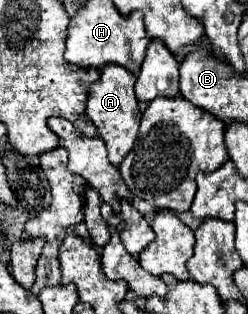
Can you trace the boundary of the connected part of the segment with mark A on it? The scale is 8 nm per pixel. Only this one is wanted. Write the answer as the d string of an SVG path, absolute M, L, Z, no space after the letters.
M105 65L101 71L101 77L97 83L89 85L87 89L87 115L95 123L99 137L105 141L107 151L109 151L109 161L117 167L123 157L129 153L137 139L137 129L139 129L139 119L141 119L141 109L137 105L137 97L133 91L135 85L135 75L129 73L127 69L121 69L121 65Z

